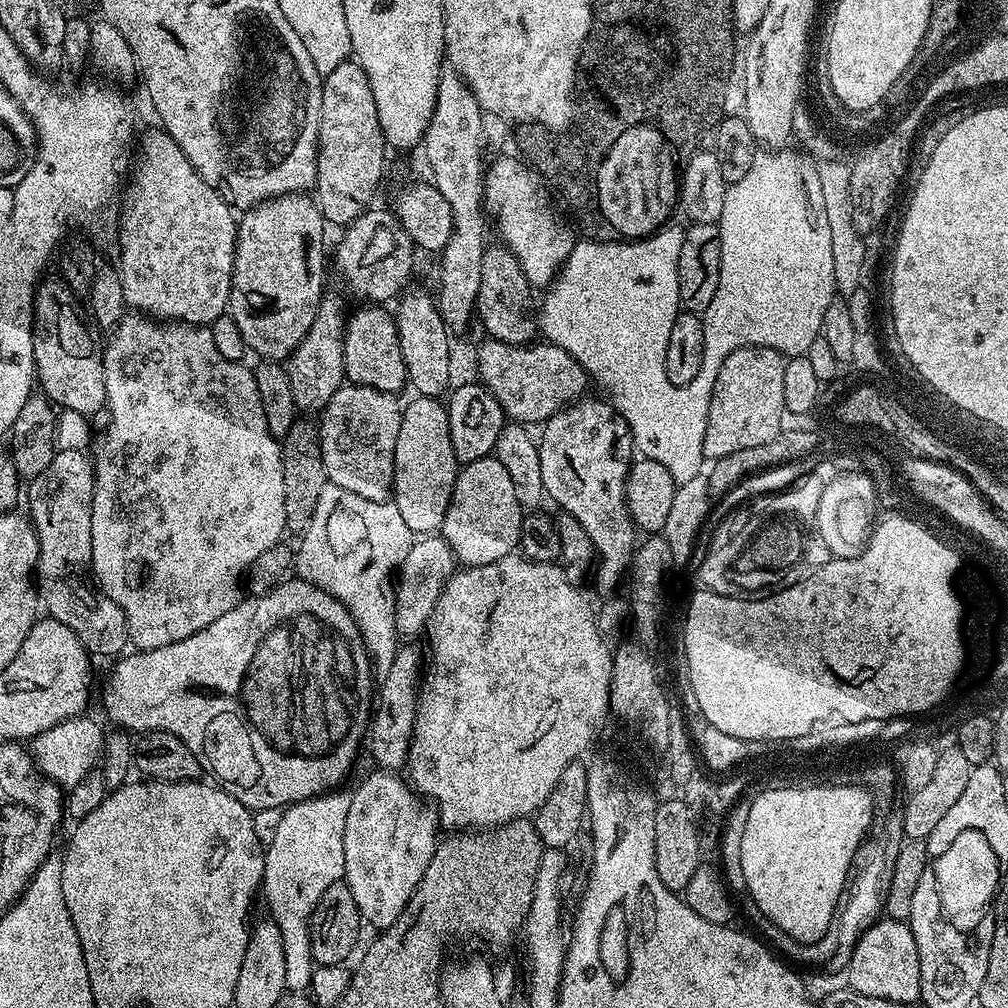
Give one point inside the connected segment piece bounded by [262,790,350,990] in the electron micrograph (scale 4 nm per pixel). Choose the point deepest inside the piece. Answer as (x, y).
(307, 857)

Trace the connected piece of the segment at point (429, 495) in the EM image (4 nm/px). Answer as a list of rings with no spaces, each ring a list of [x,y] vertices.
[[[417,395],[406,404],[401,414],[401,425],[398,429],[398,440],[394,449],[394,478],[391,503],[398,506],[398,514],[413,534],[436,534],[444,527],[446,510],[454,494],[458,461],[454,454],[454,442],[450,442],[450,422],[448,409],[439,399]]]

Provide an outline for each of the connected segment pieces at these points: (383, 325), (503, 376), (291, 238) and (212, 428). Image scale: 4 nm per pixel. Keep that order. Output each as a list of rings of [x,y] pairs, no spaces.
[[[360,306],[356,313],[349,315],[344,330],[344,375],[353,385],[372,387],[374,390],[400,394],[409,383],[406,363],[399,345],[399,334],[393,313],[384,306]]]
[[[484,338],[476,348],[476,368],[480,371],[479,383],[498,398],[505,417],[525,426],[543,425],[545,420],[581,399],[590,385],[588,371],[573,356],[547,342],[517,346]]]
[[[293,194],[269,200],[267,204],[247,209],[239,217],[232,271],[232,296],[228,299],[227,315],[238,322],[245,349],[249,353],[257,352],[261,361],[287,361],[302,338],[306,338],[310,326],[314,326],[318,306],[326,295],[324,228],[326,229],[326,221],[320,212],[320,206],[308,194]]]
[[[128,314],[121,319],[120,323],[111,329],[112,337],[108,340],[108,345],[102,348],[104,358],[104,377],[106,378],[106,416],[109,416],[108,429],[100,436],[100,441],[96,444],[96,456],[92,460],[92,473],[96,475],[94,482],[94,498],[92,499],[92,513],[90,514],[90,546],[92,547],[92,567],[91,575],[98,585],[99,591],[103,595],[113,600],[120,609],[124,611],[126,626],[128,627],[128,638],[135,647],[140,650],[149,648],[161,648],[170,646],[174,642],[182,642],[182,638],[190,638],[190,634],[198,634],[210,622],[222,618],[226,610],[230,610],[235,604],[239,604],[242,599],[242,581],[245,579],[249,566],[258,558],[258,554],[266,554],[270,546],[281,543],[283,532],[288,528],[286,518],[286,506],[284,505],[284,484],[283,484],[283,454],[281,452],[281,441],[276,440],[270,434],[270,426],[266,426],[266,414],[262,414],[262,398],[258,398],[258,386],[256,377],[251,367],[247,368],[247,363],[239,360],[227,360],[218,354],[214,346],[214,338],[207,327],[194,324],[177,324],[175,322],[157,322],[143,314]]]

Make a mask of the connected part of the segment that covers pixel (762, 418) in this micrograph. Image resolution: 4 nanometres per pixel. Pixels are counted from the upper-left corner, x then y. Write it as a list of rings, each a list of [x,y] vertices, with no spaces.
[[[773,348],[734,350],[718,370],[718,382],[710,398],[704,454],[715,461],[736,450],[749,449],[779,435],[786,419],[782,398],[782,374],[786,360]]]

